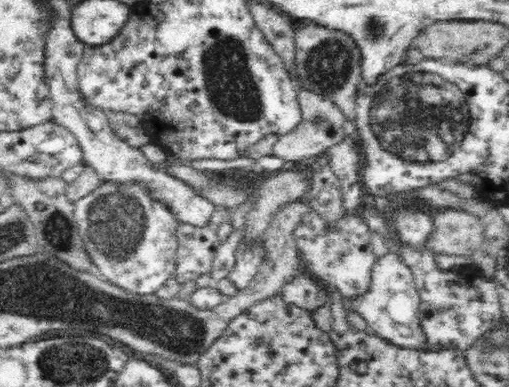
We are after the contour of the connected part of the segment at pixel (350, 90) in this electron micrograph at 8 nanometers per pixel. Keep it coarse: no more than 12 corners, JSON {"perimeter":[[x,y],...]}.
{"perimeter":[[294,30],[294,72],[356,125],[360,53],[337,31]]}

